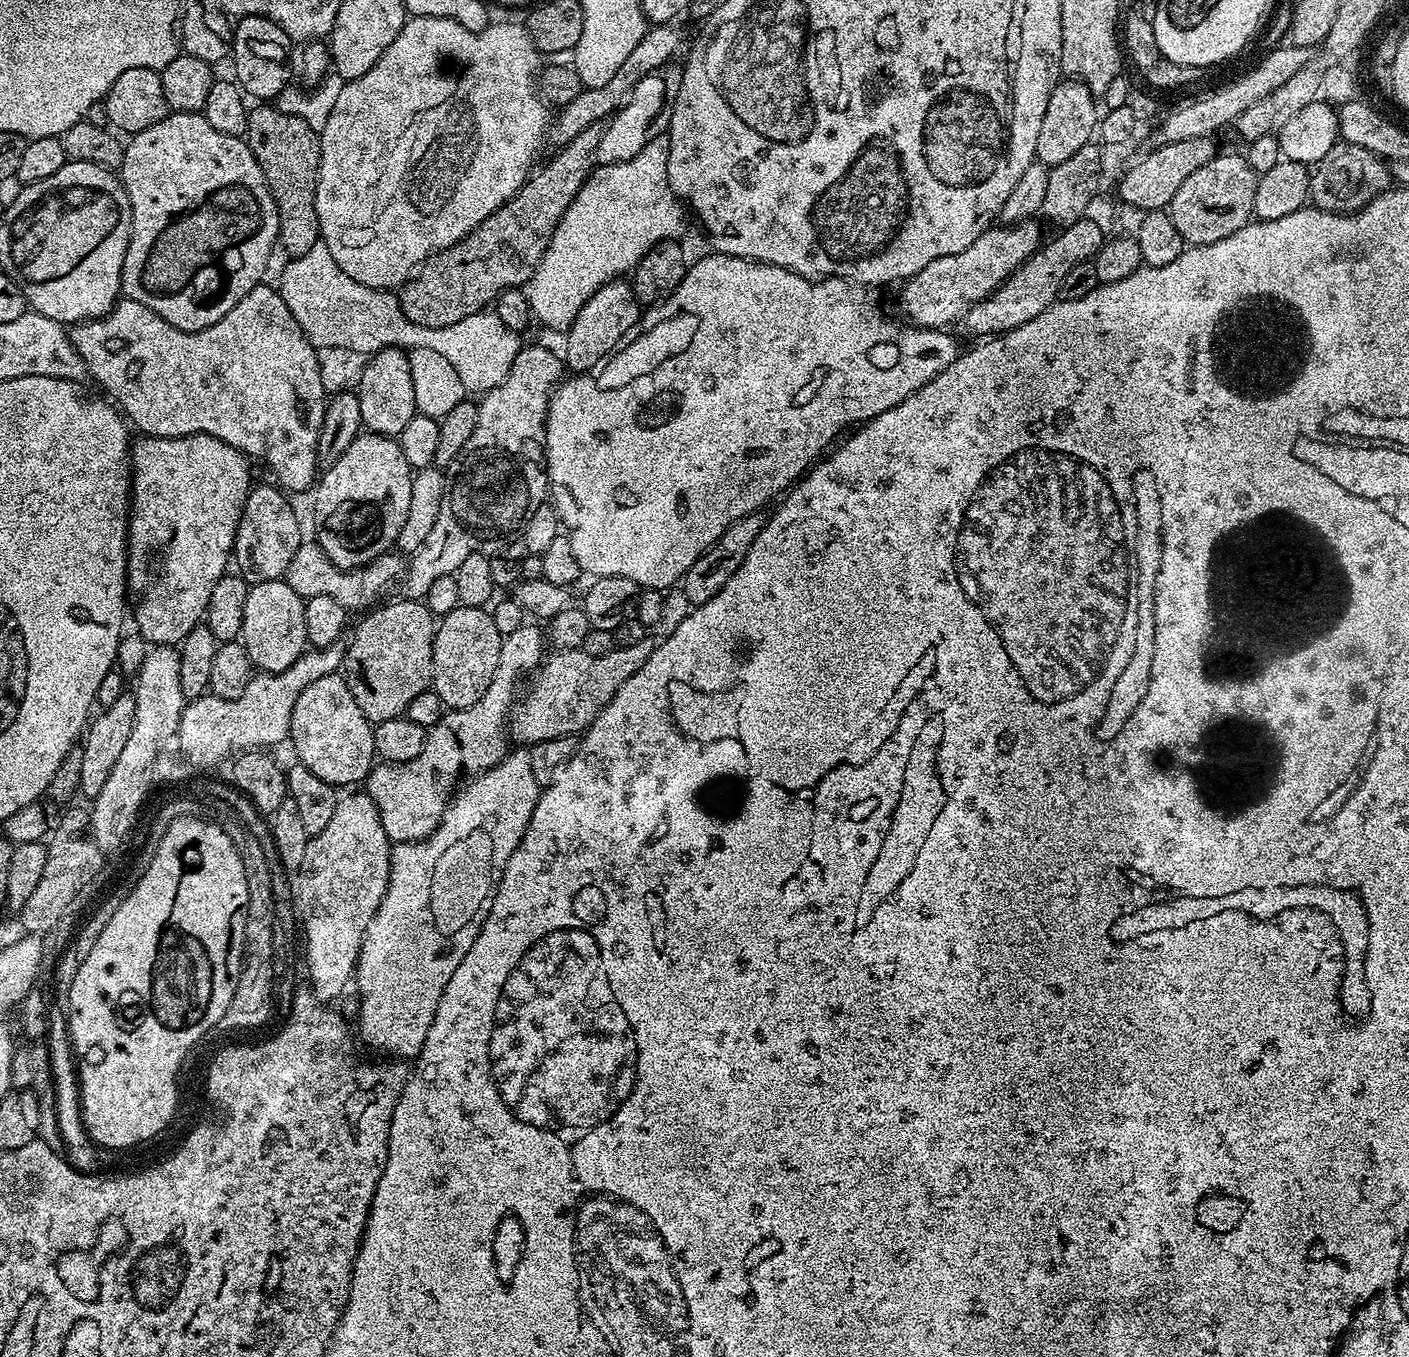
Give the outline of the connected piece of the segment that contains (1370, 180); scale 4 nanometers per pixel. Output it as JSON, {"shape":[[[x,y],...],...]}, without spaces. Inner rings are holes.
{"shape":[[[1337,142],[1311,169],[1308,195],[1315,207],[1327,212],[1359,212],[1375,196],[1388,191],[1393,180],[1389,165],[1381,157],[1362,146]]]}

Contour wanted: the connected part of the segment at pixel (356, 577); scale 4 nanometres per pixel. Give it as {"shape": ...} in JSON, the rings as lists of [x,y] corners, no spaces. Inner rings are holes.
{"shape":[[[304,542],[294,554],[294,562],[290,562],[286,579],[288,585],[302,597],[326,594],[330,598],[335,598],[337,602],[342,602],[344,608],[355,610],[364,607],[367,609],[373,602],[379,601],[380,591],[390,587],[395,580],[397,583],[405,571],[405,557],[396,550],[386,551],[374,562],[364,564],[360,568],[339,568],[334,566],[334,562],[330,562],[330,558],[326,558],[319,544]]]}

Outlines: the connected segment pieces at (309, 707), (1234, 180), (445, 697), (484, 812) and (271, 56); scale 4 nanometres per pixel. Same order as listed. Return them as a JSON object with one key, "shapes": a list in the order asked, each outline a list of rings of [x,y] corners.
{"shapes":[[[[333,674],[317,678],[298,694],[288,734],[290,745],[296,751],[295,759],[318,774],[322,782],[360,786],[367,781],[377,759],[373,727],[366,714],[358,710],[358,702],[354,702],[354,694],[350,694],[343,675]]],[[[1217,154],[1210,162],[1206,162],[1206,166],[1198,166],[1198,170],[1194,170],[1194,174],[1190,174],[1190,178],[1186,178],[1186,182],[1182,182],[1182,186],[1178,186],[1178,194],[1174,194],[1174,198],[1168,203],[1166,209],[1174,226],[1178,226],[1178,234],[1182,234],[1185,245],[1195,246],[1222,242],[1222,238],[1230,238],[1230,234],[1242,230],[1242,226],[1249,224],[1254,216],[1257,179],[1257,172],[1251,168],[1243,155]]],[[[459,607],[439,617],[432,637],[432,686],[443,707],[469,708],[486,694],[486,686],[498,670],[498,654],[502,637],[487,607]]],[[[524,746],[509,751],[508,755],[502,758],[502,762],[498,762],[492,768],[473,775],[471,778],[473,780],[468,785],[465,783],[453,795],[452,801],[449,802],[448,808],[444,811],[442,822],[425,840],[415,840],[405,844],[392,844],[390,878],[386,886],[386,894],[366,930],[364,941],[360,947],[360,956],[356,960],[354,988],[356,984],[357,989],[355,988],[355,991],[360,998],[360,1011],[358,1013],[360,1036],[370,1047],[377,1048],[380,1052],[389,1052],[392,1055],[389,1057],[392,1058],[408,1058],[404,1056],[415,1058],[419,1056],[422,1046],[426,1042],[426,1034],[434,1022],[434,1014],[438,1010],[438,1002],[442,1002],[442,990],[446,990],[446,982],[450,982],[450,974],[454,974],[454,970],[458,970],[458,962],[462,962],[462,958],[466,958],[466,950],[470,950],[470,946],[474,946],[474,938],[478,938],[492,905],[494,882],[499,881],[506,862],[510,862],[510,854],[514,854],[514,850],[519,846],[521,838],[526,834],[526,826],[530,822],[530,814],[534,814],[534,806],[538,806],[538,798],[542,791],[540,784],[534,782],[534,770],[530,767],[530,754],[528,753],[528,748]]],[[[241,16],[232,29],[232,50],[230,61],[236,67],[235,83],[249,97],[257,96],[257,101],[268,102],[278,93],[289,87],[292,72],[288,69],[288,55],[294,48],[294,42],[270,19],[269,16]]]]}

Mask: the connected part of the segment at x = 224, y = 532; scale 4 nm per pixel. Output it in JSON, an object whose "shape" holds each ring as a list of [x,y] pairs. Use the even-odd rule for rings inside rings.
{"shape":[[[144,436],[140,441],[133,443],[130,448],[132,462],[132,494],[128,510],[128,596],[130,608],[136,611],[136,628],[149,641],[149,645],[167,644],[179,645],[180,641],[194,630],[196,624],[205,619],[210,594],[214,594],[214,586],[218,586],[218,578],[222,578],[230,568],[233,559],[232,547],[238,530],[238,522],[242,518],[242,510],[246,506],[249,488],[253,487],[254,479],[248,473],[249,457],[234,446],[222,442],[213,436]]]}

